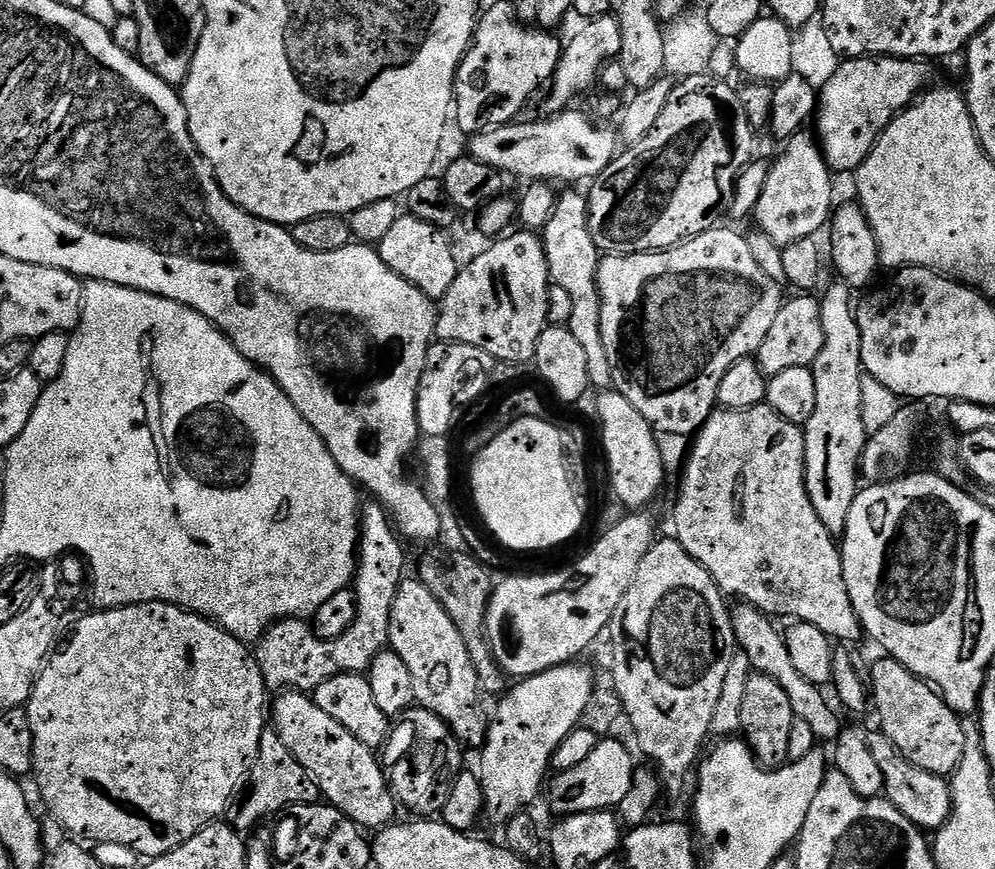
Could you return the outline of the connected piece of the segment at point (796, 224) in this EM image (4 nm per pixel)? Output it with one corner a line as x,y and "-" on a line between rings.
801,130
787,141
785,148
788,149
781,154
780,161
771,165
754,213
755,227
781,246
793,244
807,236
815,237
816,231
829,223
834,212
834,173
824,161
817,137
811,131

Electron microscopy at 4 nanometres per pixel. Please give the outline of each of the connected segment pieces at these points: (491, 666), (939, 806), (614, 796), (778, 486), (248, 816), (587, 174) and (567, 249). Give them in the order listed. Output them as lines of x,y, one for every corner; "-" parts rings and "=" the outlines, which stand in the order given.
460,557
456,569
452,572
445,567
438,567
434,561
424,561
418,568
418,578
430,590
430,594
440,597
442,610
454,618
454,626
458,626
458,634
462,634
462,642
466,642
466,654
470,654
470,663
474,666
474,674
478,674
478,682
483,693
499,698
508,691
510,677
498,666
488,641
488,631
483,622
484,601
488,597
488,577
472,563
472,560
=
883,734
869,735
868,745
874,754
874,762
878,762
878,770
882,770
884,779
883,795
899,812
921,830
939,830
952,816
952,785
945,777
930,774
918,766
914,766
=
601,739
586,762
574,766
574,770
559,773
555,777
557,780
547,785
546,796
548,792
548,800
557,817
573,816
576,812
612,810
620,805
622,798
626,798
632,785
634,763
627,746
612,739
=
767,406
746,410
720,408
713,411
712,417
700,427
691,444
692,453
684,464
684,477
680,480
680,493
676,496
676,513
672,516
673,522
676,523
674,536
680,541
680,545
711,574
725,597
737,596
735,598
737,601
752,604
758,611
765,612
769,618
789,616
787,618
789,621
818,626
818,630
822,630
836,642
848,642
844,640
856,640
862,636
860,619
856,617
856,611
850,602
850,594
846,590
846,578
842,570
842,558
837,541
826,530
826,526
822,526
822,518
814,514
814,506
804,485
803,427
786,422
786,418
782,418
774,409
=
265,730
258,746
256,765
252,768
251,777
246,784
246,791
239,797
240,805
238,800
235,807
227,813
226,820
237,832
248,834
263,816
268,816
271,812
280,814
292,804
314,804
320,799
320,787
313,782
312,775
302,766
302,762
294,758
294,754
286,748
286,742
282,742
277,732
=
560,110
553,120
540,120
537,124
520,124
513,122
495,128
492,132
480,132
470,140
470,155
478,162
486,162
491,168
496,168
501,174
509,177
521,176
524,182
557,182
556,180
585,180
591,182
612,165
618,155
618,136
615,131
603,128
603,123
595,124
587,120
580,112
=
561,191
559,193
554,214
548,225
542,229
542,239
544,241
544,253
548,258
549,277
555,284
563,286
570,293
570,303
574,305
574,314
566,327
574,334
574,338
578,338
578,342
582,342
582,351
586,353
586,370
590,370
589,385
596,390
611,389
612,367
610,366
610,358
606,358
606,346
602,346
602,306
600,305
600,291
596,281
602,254
594,246
594,238
590,234
588,197
583,191

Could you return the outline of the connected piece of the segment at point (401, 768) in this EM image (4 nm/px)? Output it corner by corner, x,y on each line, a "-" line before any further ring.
413,706
389,731
388,743
382,749
382,767
397,805
417,812
417,817
432,818
443,813
452,781
462,771
462,745
442,718
430,710

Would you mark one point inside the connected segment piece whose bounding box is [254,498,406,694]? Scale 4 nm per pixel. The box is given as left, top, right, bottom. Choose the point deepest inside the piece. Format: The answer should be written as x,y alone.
290,657

